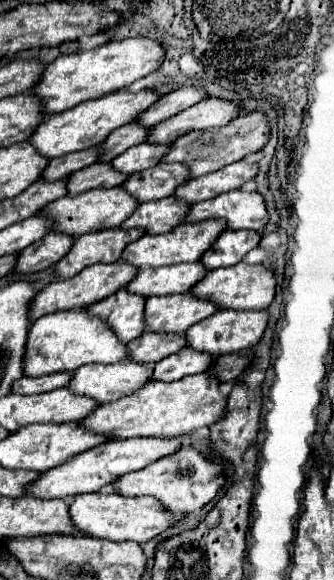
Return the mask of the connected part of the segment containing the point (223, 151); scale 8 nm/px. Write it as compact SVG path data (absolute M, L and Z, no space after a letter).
M258 110L258 112L244 114L236 120L232 120L228 126L196 130L196 132L188 132L188 134L180 136L174 142L174 148L164 158L164 162L184 162L184 164L190 166L192 178L196 178L196 176L202 176L202 174L216 172L220 168L232 164L232 162L242 160L244 156L248 156L252 152L262 150L268 140L270 140L270 122L268 122L266 114Z

